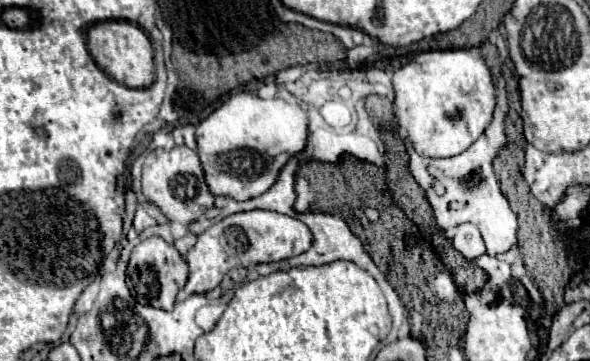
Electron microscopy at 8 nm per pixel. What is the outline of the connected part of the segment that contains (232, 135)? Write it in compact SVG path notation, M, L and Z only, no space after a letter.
M250 92L232 94L220 108L196 128L196 152L202 162L206 184L214 196L248 200L270 190L280 166L304 150L308 118L302 106L282 98L262 100Z

